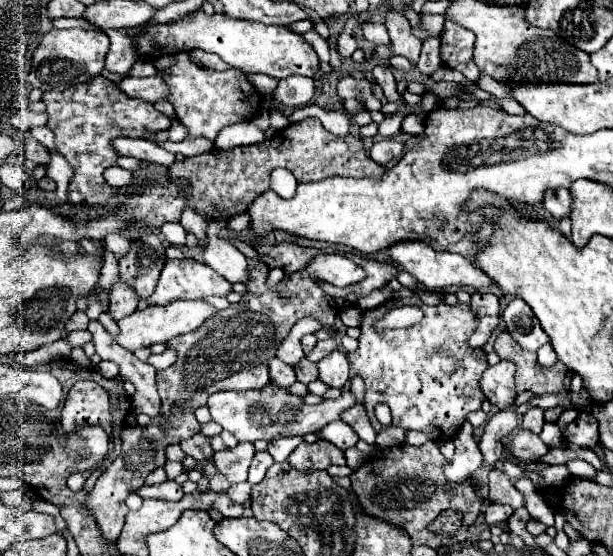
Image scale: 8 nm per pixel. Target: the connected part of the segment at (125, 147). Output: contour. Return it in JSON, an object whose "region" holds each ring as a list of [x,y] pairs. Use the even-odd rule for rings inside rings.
{"region":[[[117,139],[115,143],[115,149],[119,155],[127,155],[127,157],[137,157],[141,161],[147,161],[147,163],[157,163],[161,167],[171,167],[175,163],[175,155],[165,151],[163,147],[159,147],[157,143],[153,141],[147,141],[147,139]]]}

